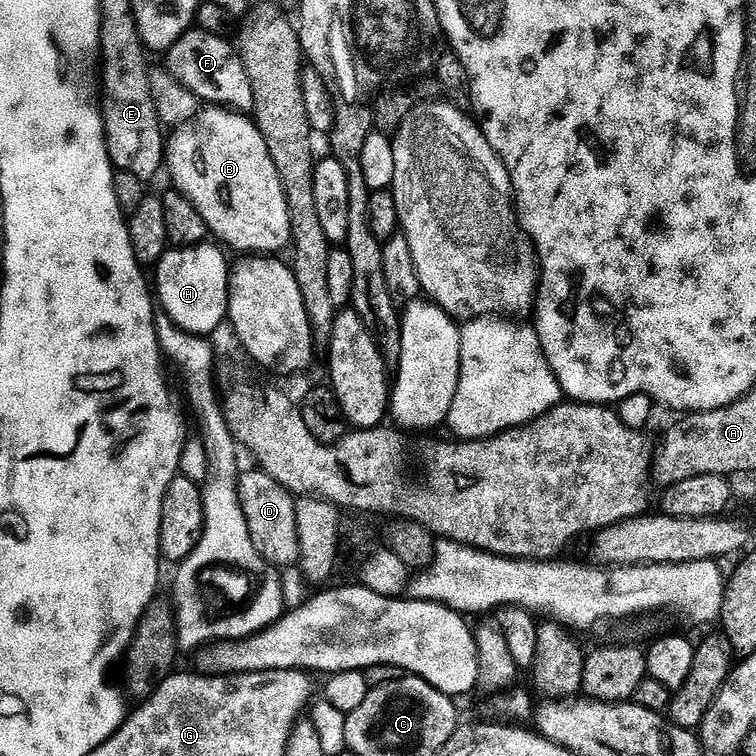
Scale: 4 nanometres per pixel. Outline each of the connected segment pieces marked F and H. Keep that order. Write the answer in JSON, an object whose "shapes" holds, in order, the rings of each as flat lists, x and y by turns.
{"shapes":[[[198,27,184,32,178,42,166,53,168,59,167,75,175,79,182,87,190,91,200,102,208,106,219,106,224,110,235,110,248,114,255,106,254,90,251,78,239,51,228,45,229,41,222,36,206,34]],[[212,242,195,244,193,248,172,246,154,265,154,288,158,293,159,307,169,319,187,332,211,334,220,323,228,320,230,260,228,264,227,258,215,246]]]}

